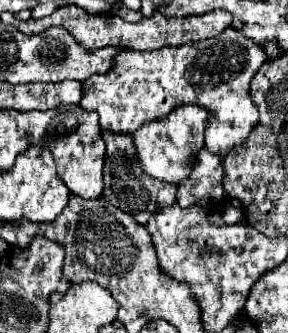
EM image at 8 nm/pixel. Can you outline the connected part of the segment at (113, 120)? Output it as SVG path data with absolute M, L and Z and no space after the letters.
M231 27L225 29L221 35L213 39L205 39L201 43L185 43L181 47L163 47L149 53L139 51L125 51L125 55L117 55L117 67L109 71L109 75L91 75L83 83L83 99L81 107L85 111L97 111L99 113L99 125L101 129L109 129L113 133L133 133L143 123L155 121L157 117L165 117L173 107L191 103L207 109L213 119L207 123L205 129L205 143L207 149L213 153L227 153L237 143L243 143L249 137L249 131L257 125L257 109L253 107L253 101L249 99L249 83L257 69L265 63L267 55L263 47L257 47L251 39L245 39L239 31L233 31Z

